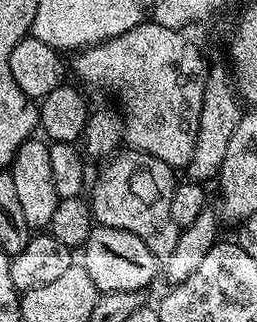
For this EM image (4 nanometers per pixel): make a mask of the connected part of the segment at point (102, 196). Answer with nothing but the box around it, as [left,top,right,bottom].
[92,148,181,259]

